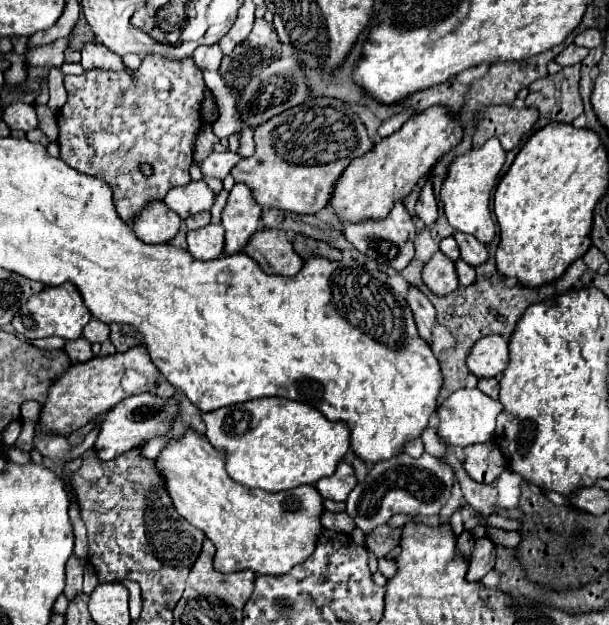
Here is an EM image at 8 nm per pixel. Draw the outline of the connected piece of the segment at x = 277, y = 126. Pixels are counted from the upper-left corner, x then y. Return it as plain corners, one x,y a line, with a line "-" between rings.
320,97
296,105
254,129
256,153
240,159
230,171
236,183
250,185
262,207
314,215
328,207
334,185
352,159
366,155
374,145
360,117
332,97

